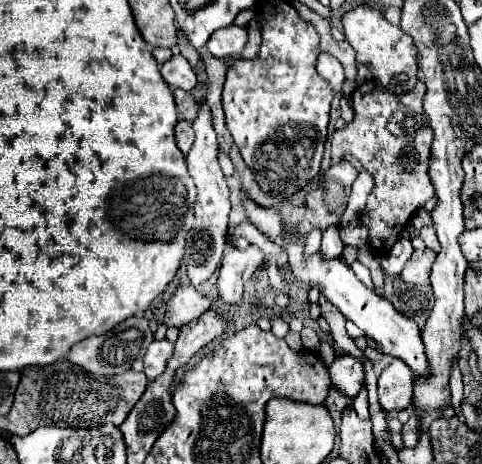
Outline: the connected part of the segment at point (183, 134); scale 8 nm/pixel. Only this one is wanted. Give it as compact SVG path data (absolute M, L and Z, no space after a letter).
M179 120L179 126L175 128L175 138L177 138L177 146L179 146L179 150L181 150L183 154L187 154L187 152L191 150L191 146L193 146L193 138L195 138L191 122Z

